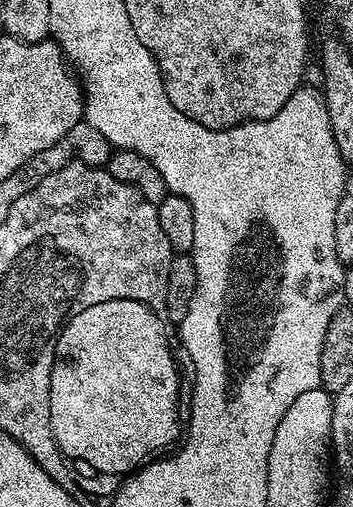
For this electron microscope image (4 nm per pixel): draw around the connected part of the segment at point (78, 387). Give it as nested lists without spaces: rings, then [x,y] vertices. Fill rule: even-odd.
[[[89,306],[73,319],[62,341],[55,345],[49,390],[53,438],[57,438],[57,446],[68,461],[80,460],[95,472],[122,477],[148,463],[154,452],[169,447],[175,435],[180,435],[179,372],[175,369],[172,341],[163,344],[166,339],[168,335],[158,311],[147,320],[147,332],[139,332],[139,336],[119,336],[119,332],[111,336],[111,332],[103,332],[99,306]]]

